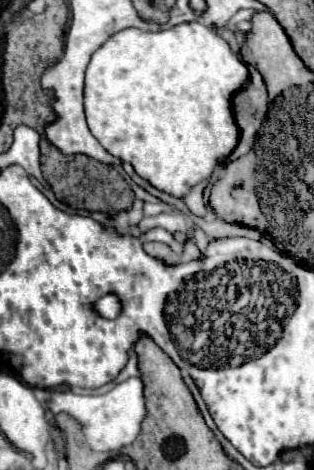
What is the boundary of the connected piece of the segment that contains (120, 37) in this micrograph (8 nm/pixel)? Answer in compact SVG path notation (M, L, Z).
M184 22L184 24L176 24L168 30L160 30L160 32L148 32L148 30L140 30L140 28L126 28L122 32L116 32L114 36L110 36L92 56L88 70L86 70L86 88L84 88L84 106L86 106L86 120L88 120L88 128L94 134L94 138L104 146L104 150L108 150L112 156L120 158L122 162L130 162L136 170L136 174L144 180L148 180L154 188L176 196L176 198L184 198L198 182L208 180L214 172L214 168L218 166L218 162L222 162L224 158L230 156L230 152L236 148L238 144L238 126L234 124L234 116L230 110L230 98L236 90L242 88L242 84L246 84L248 80L248 68L246 64L230 50L228 42L218 36L212 28L200 24L200 22Z

